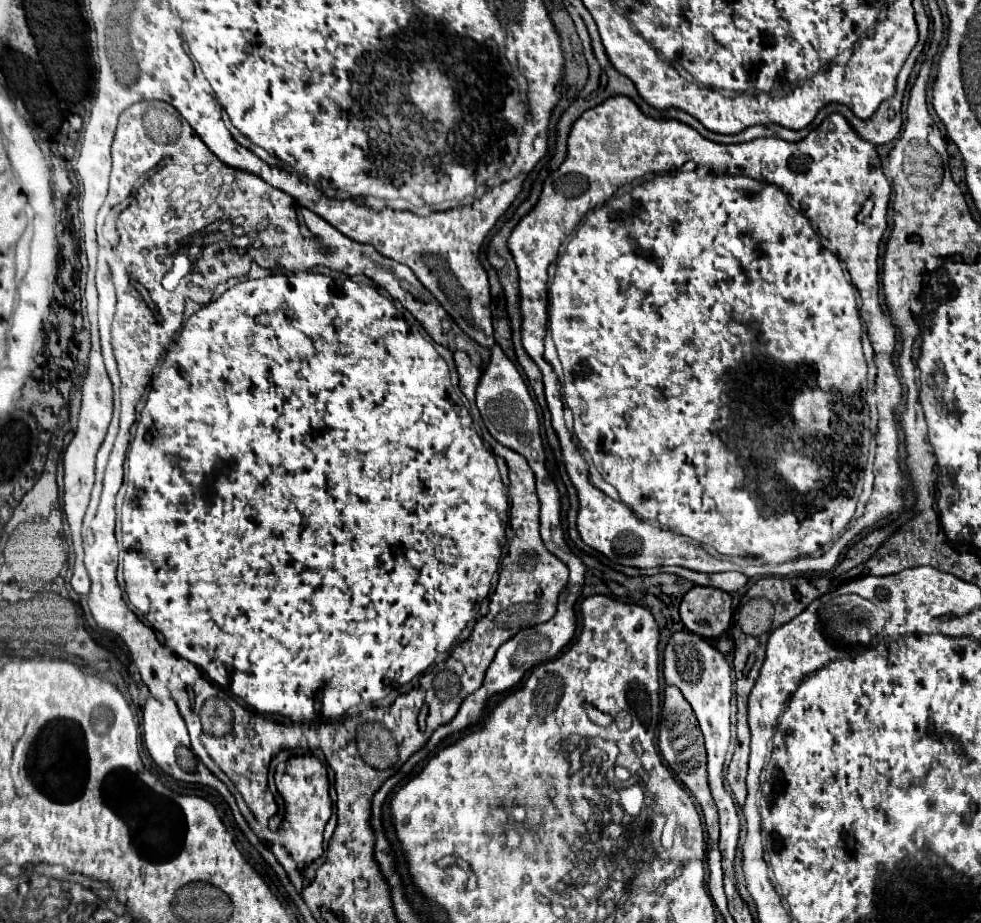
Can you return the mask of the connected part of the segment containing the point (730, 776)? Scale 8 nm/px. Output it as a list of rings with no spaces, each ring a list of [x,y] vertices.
[[[737,726],[739,744],[735,748],[733,760],[727,770],[727,780],[731,786],[731,792],[735,794],[735,800],[739,806],[745,804],[747,798],[747,786],[745,786],[745,774],[747,774],[747,758],[749,758],[749,726]]]

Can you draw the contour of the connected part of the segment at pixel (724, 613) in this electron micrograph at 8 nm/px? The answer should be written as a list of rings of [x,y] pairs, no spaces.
[[[693,586],[681,602],[685,628],[703,638],[717,638],[731,624],[731,596],[725,590]]]

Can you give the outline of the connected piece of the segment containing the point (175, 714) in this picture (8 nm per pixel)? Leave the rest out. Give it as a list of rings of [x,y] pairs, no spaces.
[[[149,698],[147,704],[145,704],[145,716],[143,716],[143,730],[145,730],[145,746],[151,754],[151,758],[155,760],[155,764],[165,772],[169,774],[171,778],[175,780],[181,780],[181,782],[191,782],[191,784],[203,784],[203,786],[211,786],[215,788],[221,796],[227,796],[229,800],[233,800],[231,792],[227,790],[227,786],[213,774],[209,772],[205,766],[199,768],[199,772],[195,774],[189,774],[185,770],[179,768],[177,760],[175,760],[175,750],[177,746],[187,746],[189,744],[189,734],[187,734],[187,728],[185,728],[185,722],[177,710],[177,704],[173,700],[165,700],[165,702],[159,702],[155,698]]]

